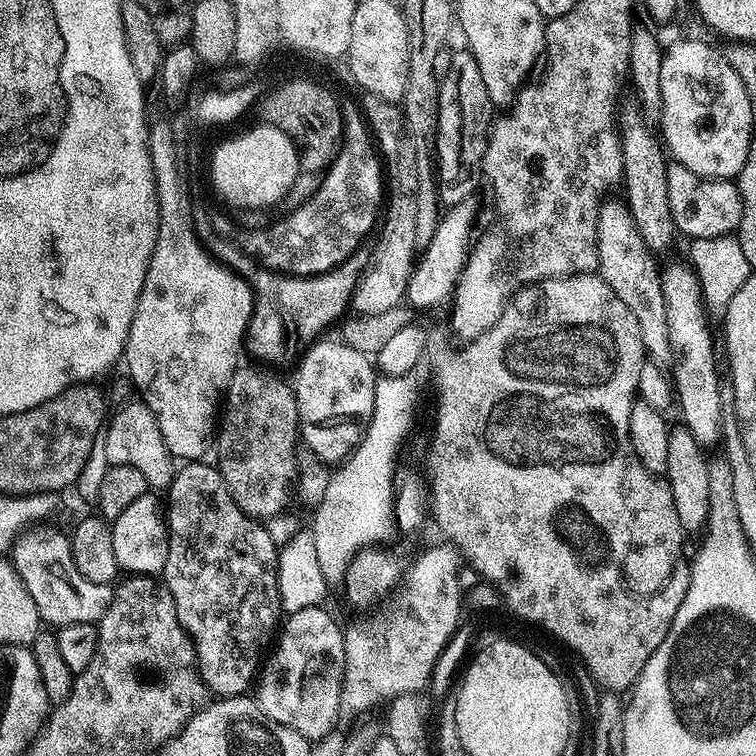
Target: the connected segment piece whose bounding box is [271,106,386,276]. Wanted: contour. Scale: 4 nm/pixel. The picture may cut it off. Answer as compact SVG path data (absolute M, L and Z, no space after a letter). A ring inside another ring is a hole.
M345 107L343 113L344 135L336 157L323 173L320 188L312 196L299 201L294 207L296 209L289 214L288 220L271 225L272 229L276 231L274 240L278 244L292 244L292 254L296 254L296 276L321 276L323 272L328 272L332 268L338 267L339 264L346 263L355 252L361 251L360 243L368 235L370 235L369 237L373 235L382 216L382 205L386 200L386 188L384 192L386 176L377 171L376 160L373 160L372 150L368 147L364 128L361 128L359 107Z

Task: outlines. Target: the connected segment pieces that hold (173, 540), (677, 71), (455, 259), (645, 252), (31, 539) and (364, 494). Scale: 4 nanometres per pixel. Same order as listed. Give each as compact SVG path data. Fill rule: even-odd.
M184 462L176 469L176 476L172 479L172 485L166 489L166 519L168 521L168 553L166 554L166 566L162 573L162 583L170 590L174 598L174 610L178 614L178 620L188 631L188 637L196 648L196 666L200 669L204 683L208 685L209 693L217 697L243 696L253 687L258 673L261 671L262 661L266 656L264 647L273 643L278 632L278 625L282 620L282 607L280 603L279 578L277 576L278 541L267 532L263 523L257 522L240 509L238 502L230 494L226 482L222 478L219 468L208 462Z
M680 40L669 48L667 46L664 52L660 82L662 118L658 128L671 159L708 180L732 180L739 177L750 154L750 146L754 143L752 136L754 109L750 106L746 86L742 86L742 78L738 78L738 74L728 65L727 55L723 51L715 52L710 45L703 44L700 40Z
M471 199L455 204L441 219L434 238L430 238L430 246L419 253L415 261L410 282L408 283L407 303L413 309L434 308L438 304L451 301L452 293L456 290L456 283L468 260L468 253L474 243L472 223L476 220L476 208Z
M605 199L600 207L596 245L599 250L598 275L604 279L626 302L626 306L634 314L638 322L638 330L642 330L644 350L651 363L661 366L671 365L672 347L670 346L670 330L666 326L666 300L662 294L660 274L661 265L656 265L657 257L642 242L642 234L638 234L632 211L623 199Z
M36 526L31 530L21 532L10 549L10 559L14 570L18 570L18 578L22 578L22 586L30 590L30 598L34 598L34 606L38 606L38 614L45 625L59 626L74 622L96 624L110 606L114 591L113 585L90 582L90 578L86 578L78 571L78 566L74 566L71 539L65 533L63 536L62 533L55 532L52 528L44 527L48 526Z
M377 375L374 386L374 414L358 446L329 475L326 494L315 508L310 525L318 559L328 586L340 586L350 562L363 548L383 545L397 527L394 507L396 455L400 443L412 430L412 403L416 400L415 375ZM337 471L337 472L336 472ZM393 479L393 480L392 480Z

